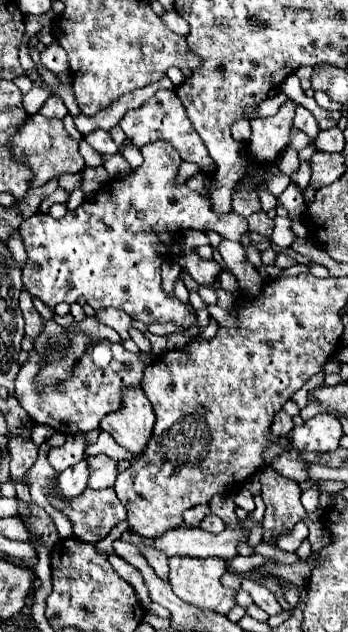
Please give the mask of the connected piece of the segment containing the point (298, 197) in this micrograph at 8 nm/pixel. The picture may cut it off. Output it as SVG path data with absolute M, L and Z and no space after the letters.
M290 182L290 186L278 196L278 204L282 204L288 210L290 218L304 216L304 210L306 210L304 194L298 190L298 184L296 182Z

